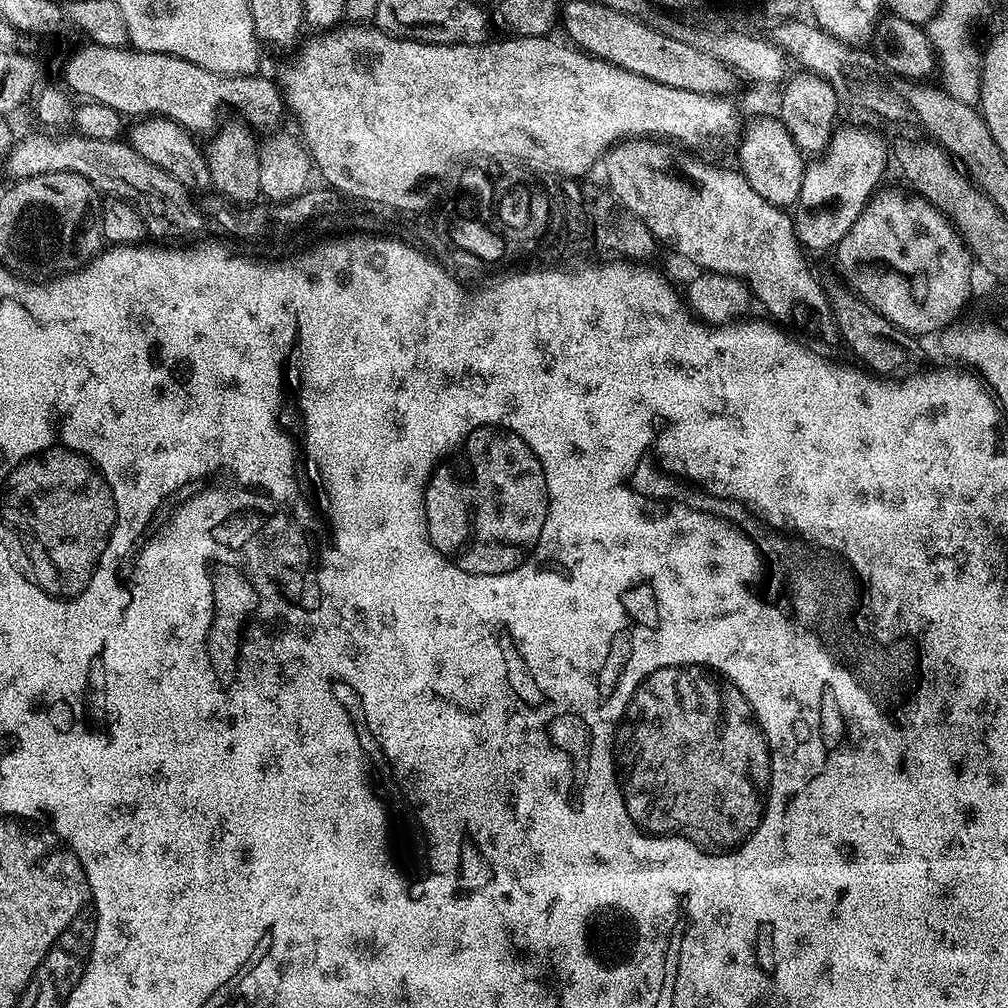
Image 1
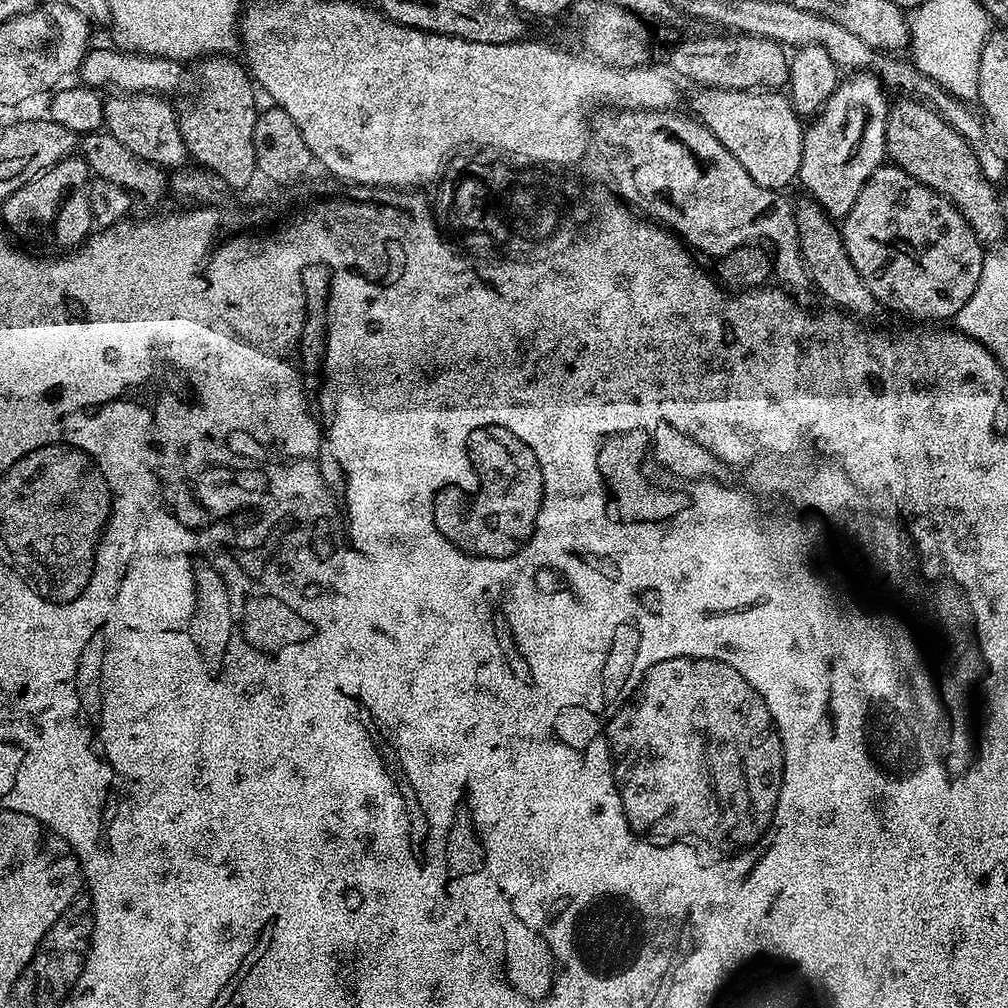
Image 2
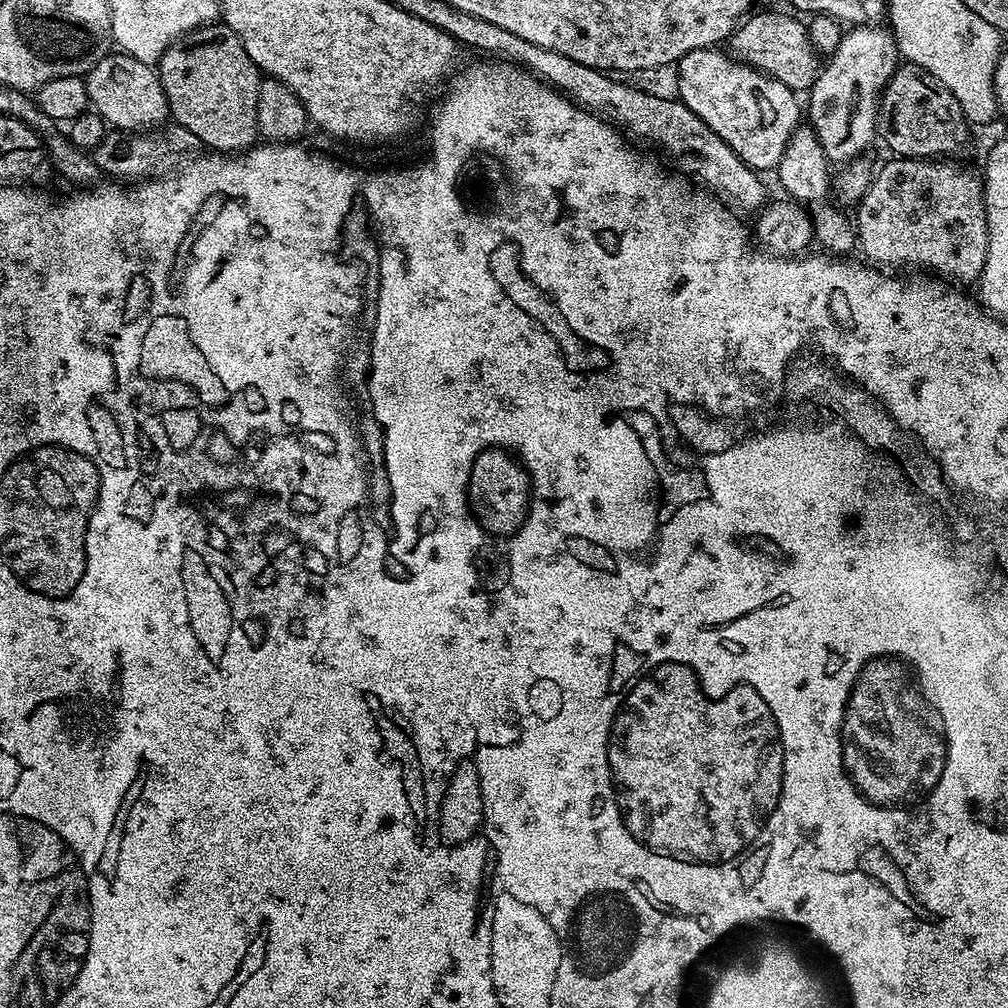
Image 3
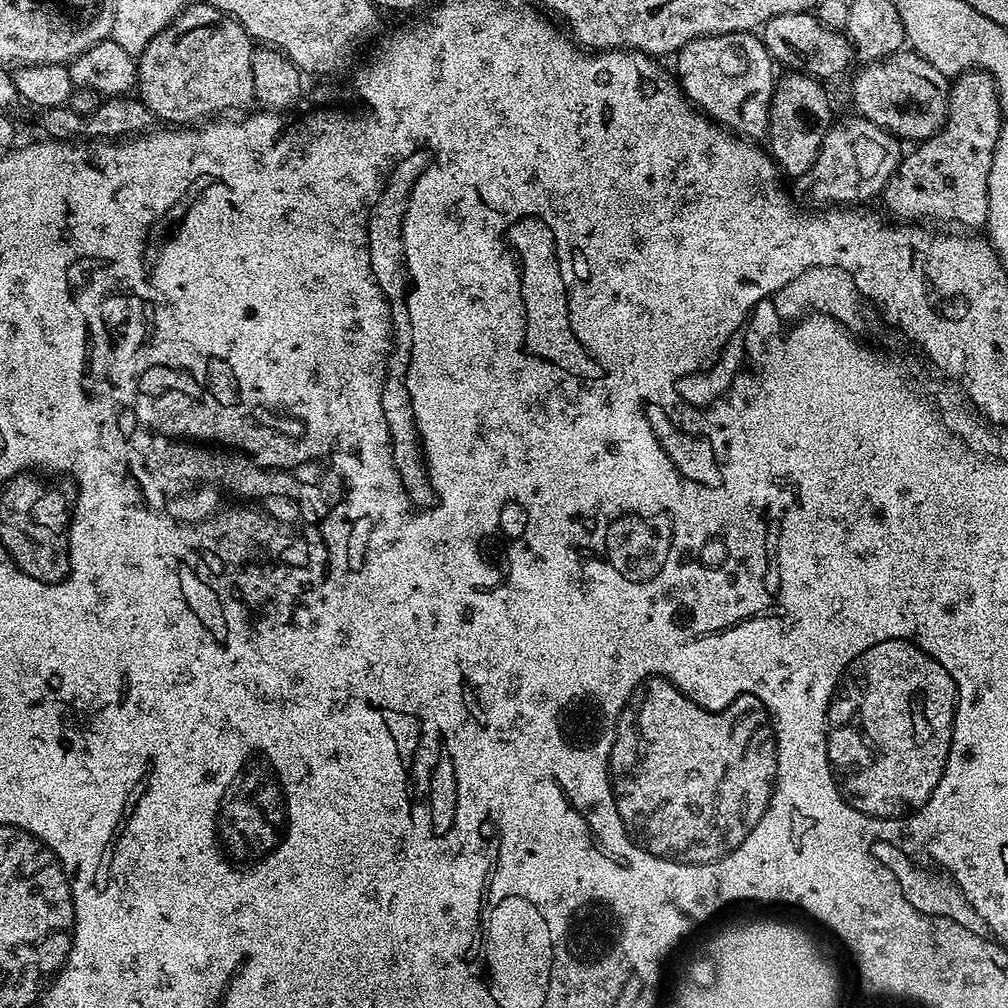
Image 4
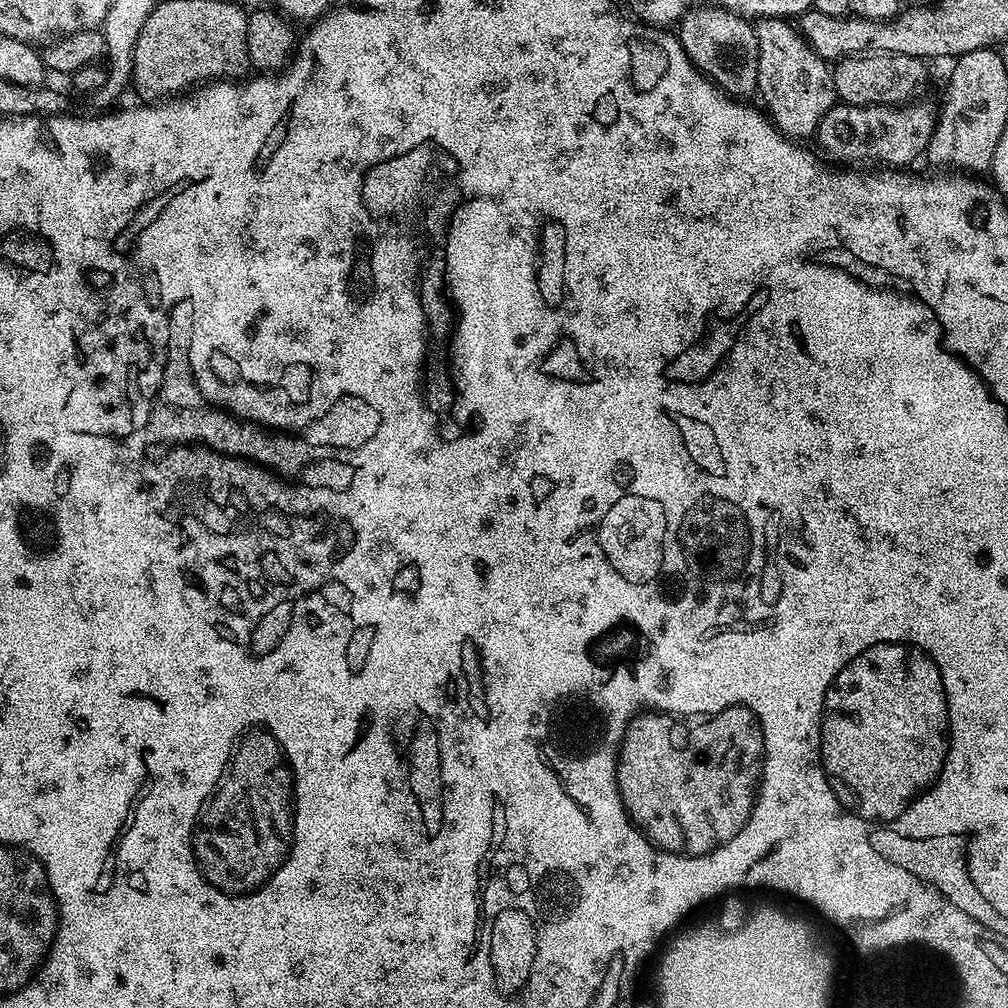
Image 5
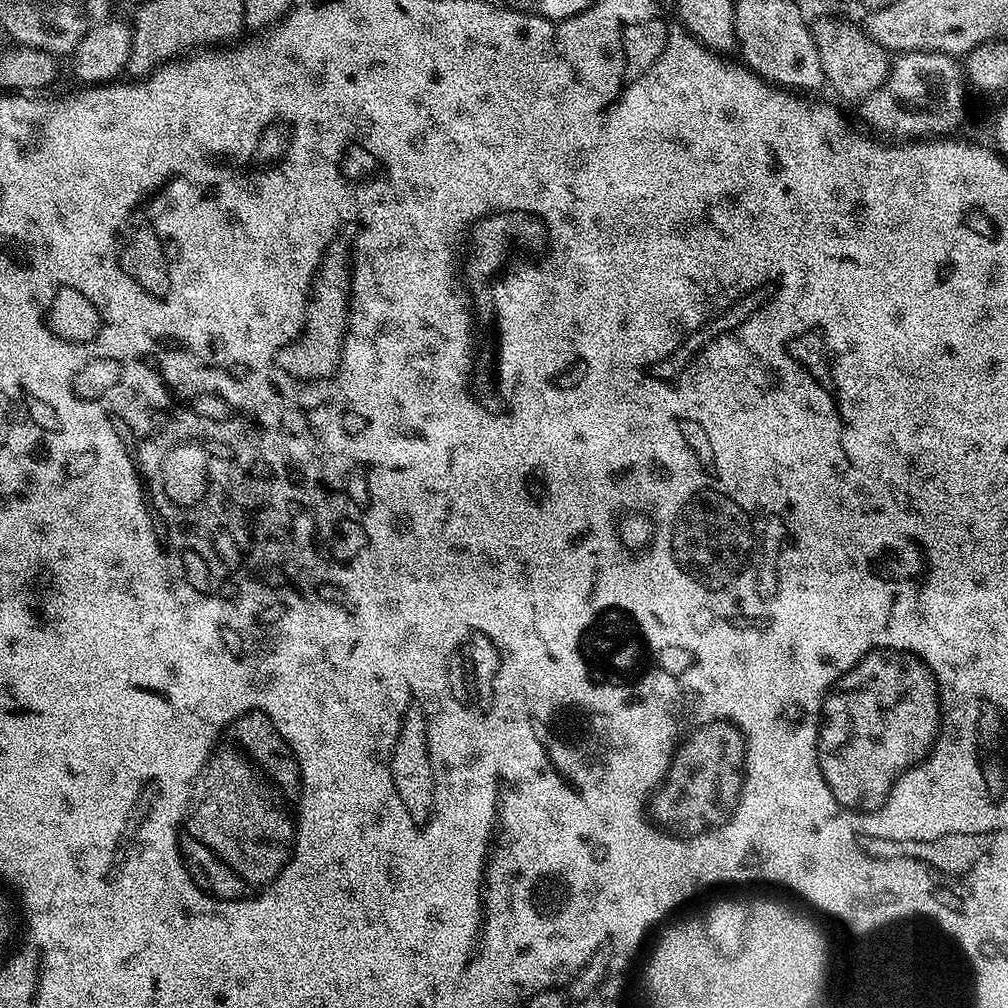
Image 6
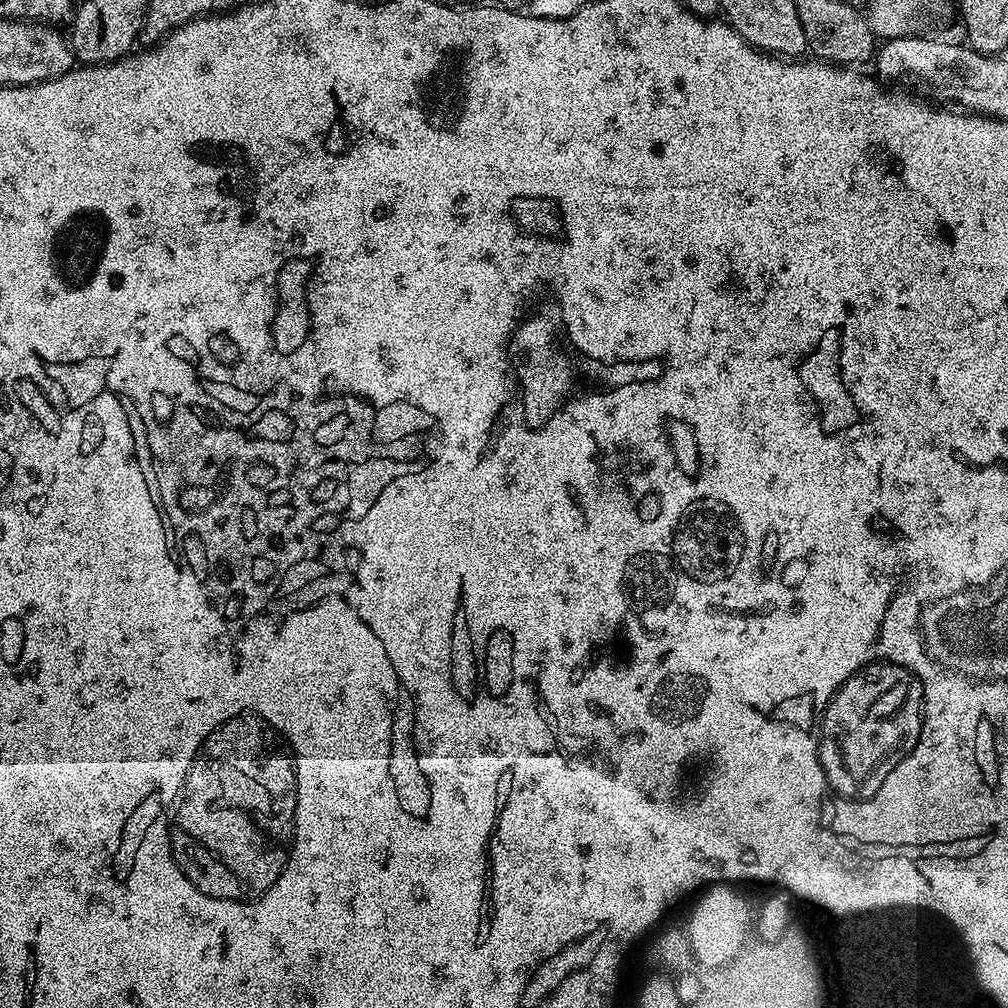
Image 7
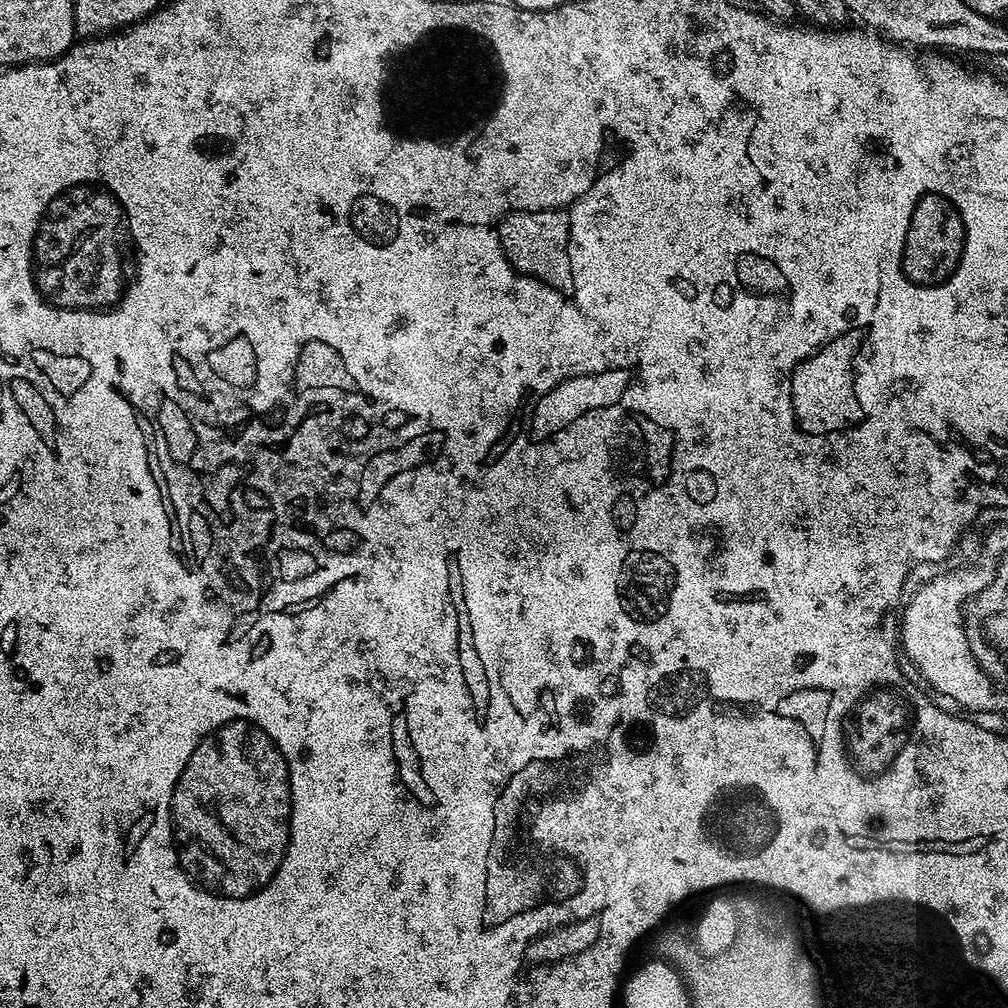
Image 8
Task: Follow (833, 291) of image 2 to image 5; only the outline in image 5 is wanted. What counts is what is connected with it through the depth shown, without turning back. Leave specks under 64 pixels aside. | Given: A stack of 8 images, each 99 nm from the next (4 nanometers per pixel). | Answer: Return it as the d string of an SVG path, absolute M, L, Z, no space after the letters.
M760 18L754 24L758 40L758 96L764 99L763 107L777 130L788 139L808 142L817 135L823 116L837 103L836 89L832 86L832 68L820 57L800 35L795 23L784 18Z

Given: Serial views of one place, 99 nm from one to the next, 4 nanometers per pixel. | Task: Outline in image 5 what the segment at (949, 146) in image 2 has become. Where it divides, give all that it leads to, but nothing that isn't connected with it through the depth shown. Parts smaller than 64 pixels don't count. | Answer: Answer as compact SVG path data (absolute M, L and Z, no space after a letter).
M869 54L863 58L845 58L832 68L832 86L846 104L906 105L924 80L924 64L918 56Z

